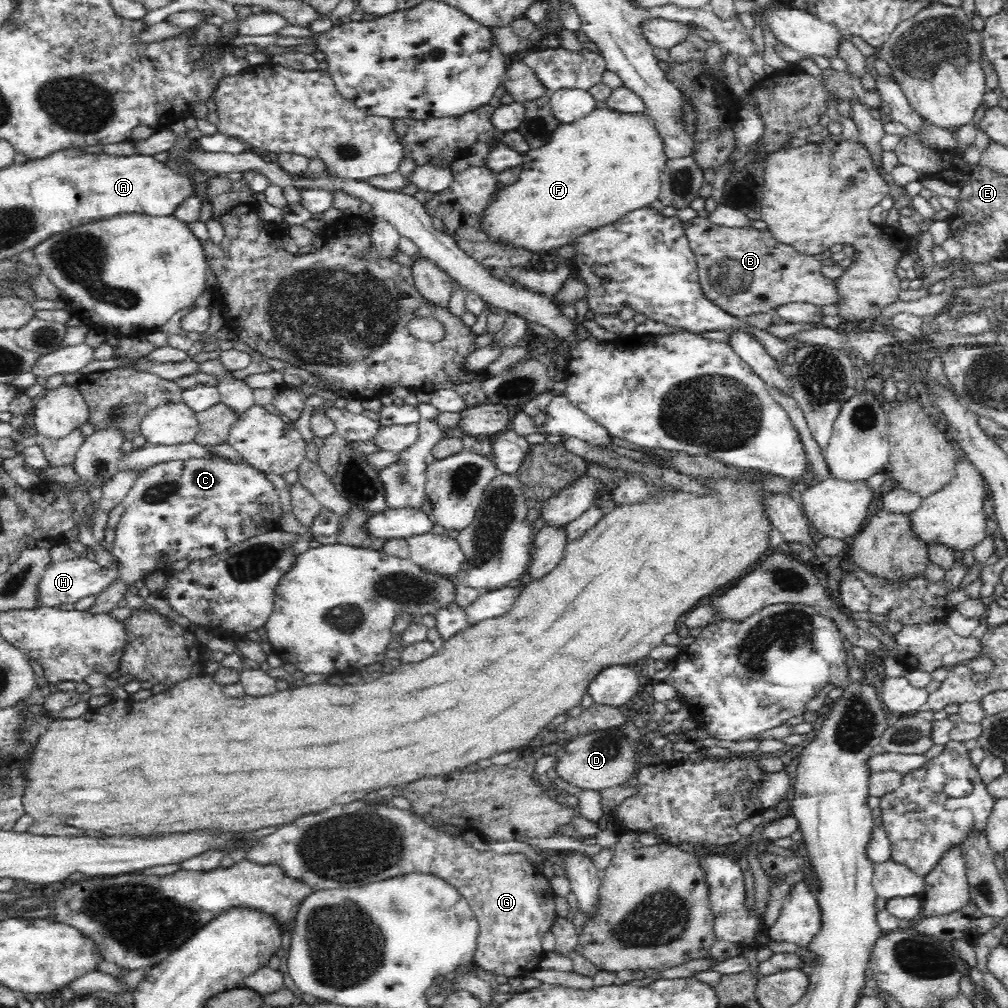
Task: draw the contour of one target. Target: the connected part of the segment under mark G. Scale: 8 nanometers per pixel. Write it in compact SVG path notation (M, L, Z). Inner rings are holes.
M358 800L332 806L320 814L300 816L294 824L280 826L274 834L265 834L263 842L244 858L256 864L280 865L288 876L307 884L314 891L364 886L398 875L434 875L456 888L476 915L479 930L472 954L472 963L476 967L508 978L522 977L522 974L538 969L545 953L540 944L542 936L552 928L558 917L554 908L557 895L544 873L528 862L528 857L523 853L498 854L491 849L477 850L468 845L462 834L448 834L445 830L428 826L423 816L418 816L410 809L396 808L391 803L384 804L383 800L380 802L382 804L364 804Z

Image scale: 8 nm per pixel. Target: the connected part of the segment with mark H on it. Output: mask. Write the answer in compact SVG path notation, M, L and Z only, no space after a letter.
M83 557L64 562L50 562L41 570L36 590L38 607L59 608L62 604L75 604L82 598L98 596L106 587L110 587L116 578L116 571L101 568L95 561L91 562Z

